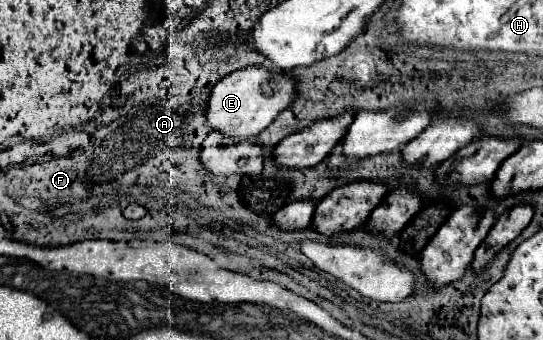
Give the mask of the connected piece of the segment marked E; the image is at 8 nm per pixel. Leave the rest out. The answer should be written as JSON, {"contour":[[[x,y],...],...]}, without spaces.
{"contour":[[[243,68],[237,70],[215,84],[209,94],[205,118],[209,130],[223,134],[227,140],[223,144],[233,144],[241,138],[257,136],[265,130],[279,112],[283,112],[295,98],[295,78],[269,68]]]}

